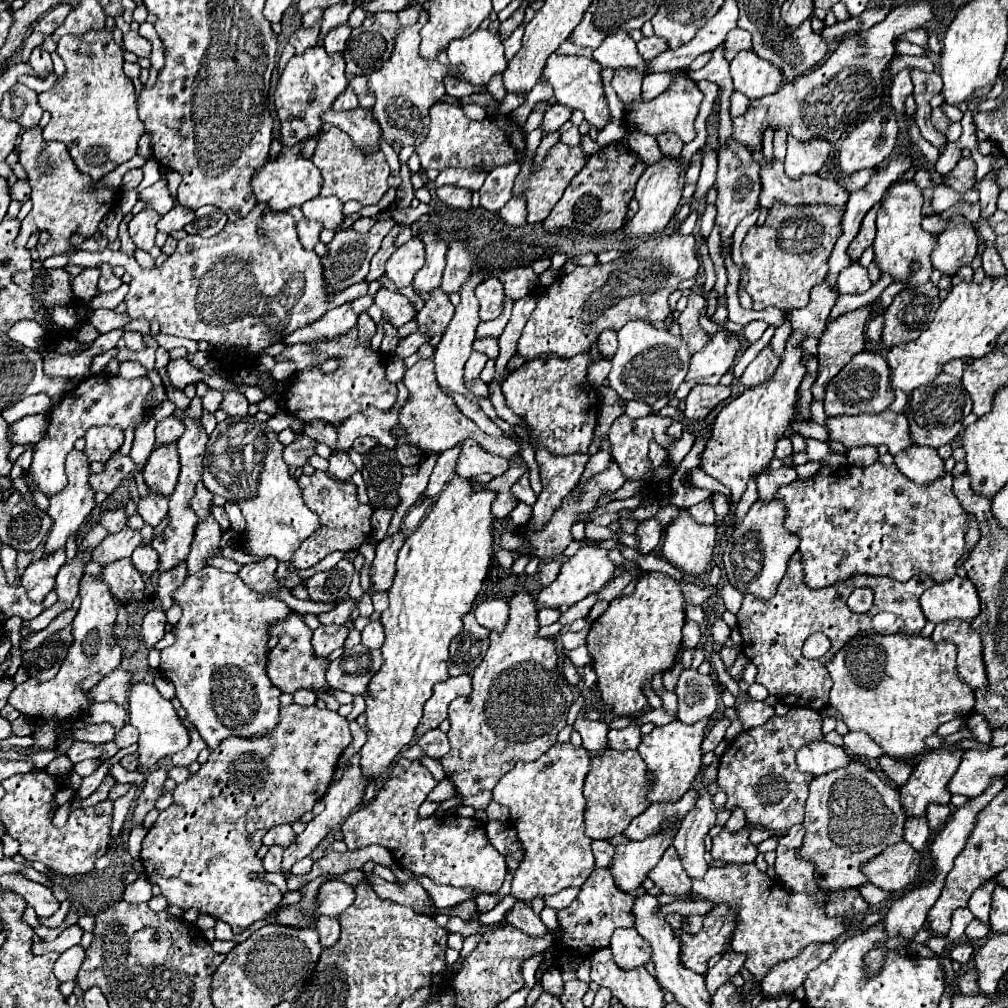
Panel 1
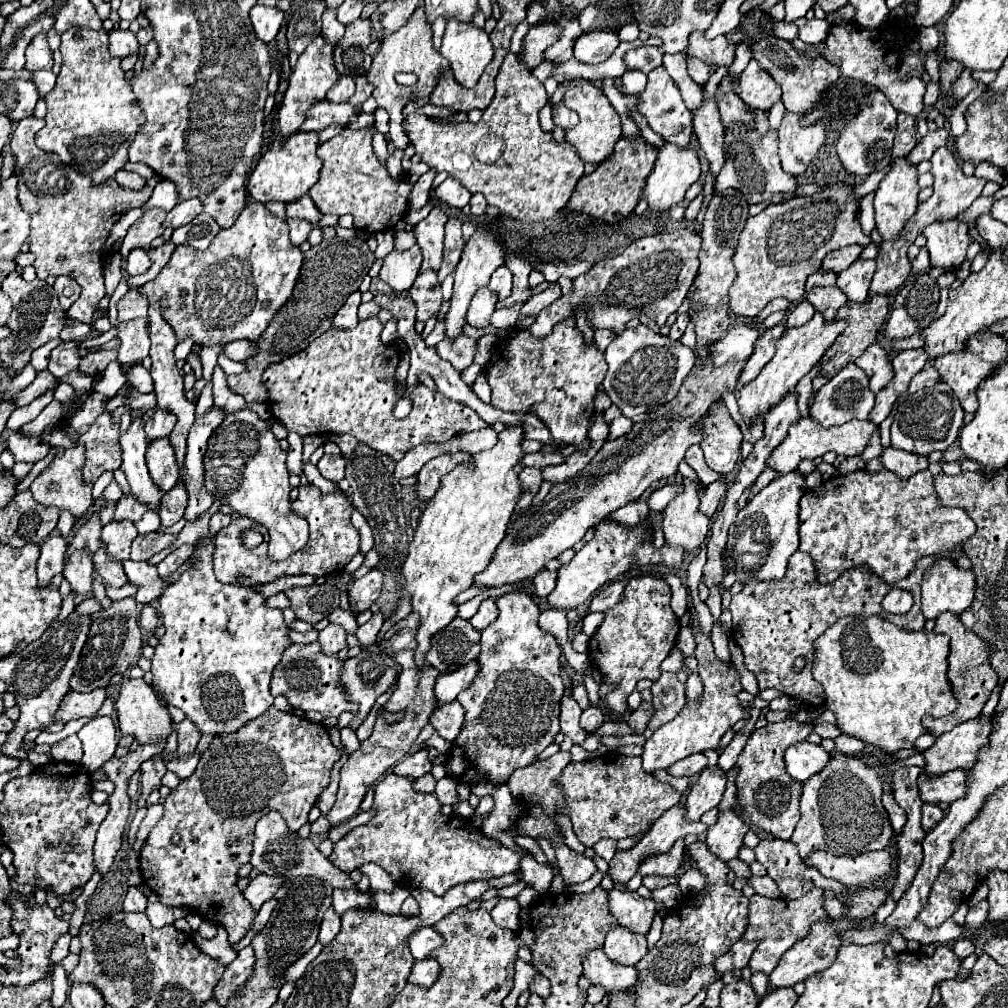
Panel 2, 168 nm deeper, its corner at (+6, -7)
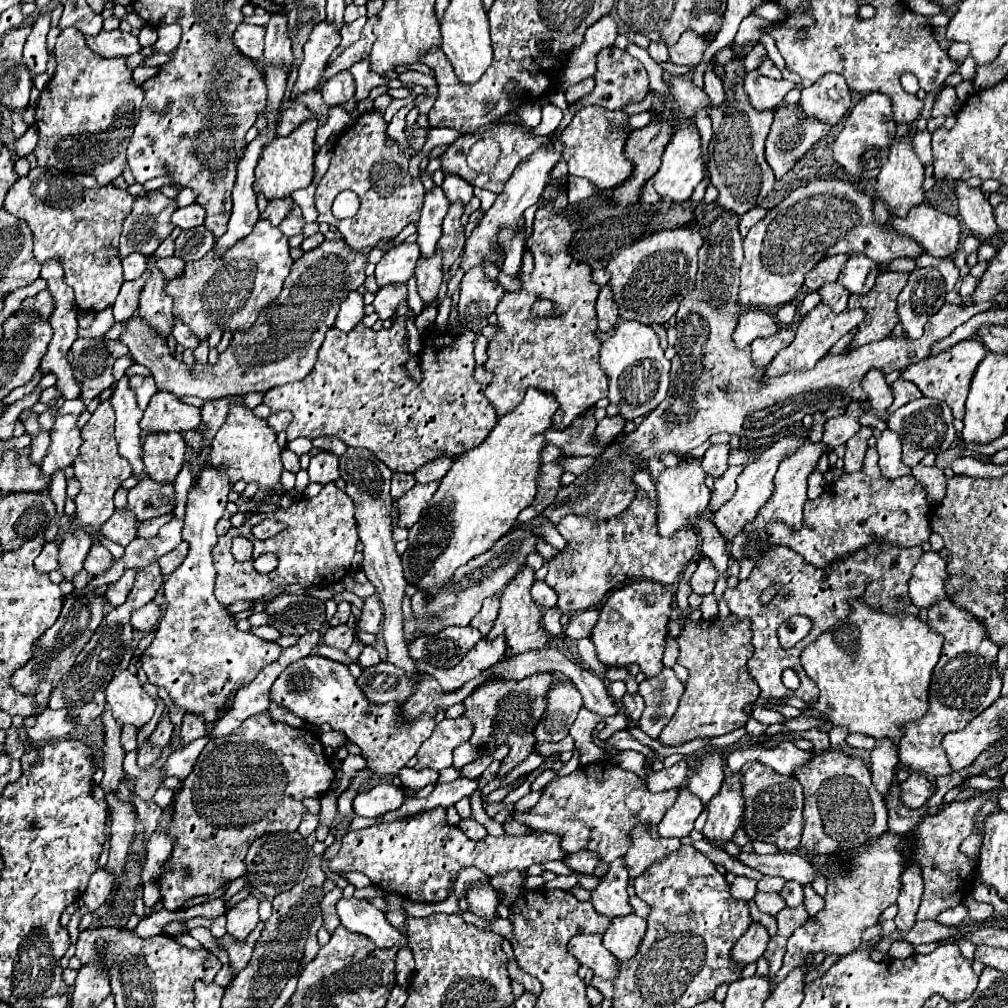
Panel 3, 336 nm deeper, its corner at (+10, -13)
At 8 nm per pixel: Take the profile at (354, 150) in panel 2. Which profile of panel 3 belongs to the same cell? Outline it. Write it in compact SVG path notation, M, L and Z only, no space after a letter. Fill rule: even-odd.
M371 110L367 114L361 114L351 128L339 134L333 146L331 166L319 180L315 190L315 206L319 212L317 222L327 222L335 226L353 250L361 250L363 246L375 248L379 240L395 238L409 222L419 220L419 212L425 200L425 188L421 180L411 180L407 168L409 158L421 150L427 128L413 128L415 138L413 142L409 142L405 154L401 154L397 146L387 146L385 128L387 122L383 120L381 112ZM341 190L353 190L361 200L361 208L353 218L337 220L331 214L331 204Z

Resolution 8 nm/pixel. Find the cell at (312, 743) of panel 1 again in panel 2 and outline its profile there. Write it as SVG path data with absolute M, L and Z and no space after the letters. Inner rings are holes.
M273 706L265 714L243 724L237 732L229 736L215 736L209 748L201 754L197 770L189 778L181 780L181 784L165 798L165 812L149 832L139 856L143 884L149 884L149 888L161 896L163 904L189 908L205 920L225 926L229 932L229 942L237 944L249 932L249 926L257 916L257 912L245 904L245 898L237 888L237 870L249 862L253 828L257 820L267 812L277 810L285 818L289 830L297 832L303 824L307 824L309 810L329 786L331 768L339 758L341 750L331 744L323 724L309 722L291 712L279 712ZM173 834L181 834L179 844L171 842Z

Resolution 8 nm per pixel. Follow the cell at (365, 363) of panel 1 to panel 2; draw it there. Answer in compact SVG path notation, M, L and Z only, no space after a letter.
M377 316L361 320L357 328L353 330L341 330L331 328L325 334L321 334L305 352L299 352L297 356L291 356L285 360L285 364L273 364L273 368L265 370L265 386L269 394L269 406L273 416L289 430L297 432L299 436L309 434L351 434L359 442L375 448L377 452L387 454L393 460L401 460L411 448L423 444L423 442L447 442L457 434L483 430L487 428L487 422L469 406L453 402L443 392L433 392L425 386L416 387L410 399L412 410L403 420L397 420L393 416L393 408L401 394L397 392L397 378L395 370L399 364L399 348L393 344L383 344L379 340L379 334L383 330L383 324Z

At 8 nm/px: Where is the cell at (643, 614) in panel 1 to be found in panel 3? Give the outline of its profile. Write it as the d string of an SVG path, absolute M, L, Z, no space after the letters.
M637 580L615 590L601 608L601 616L593 628L591 640L597 650L597 658L605 666L629 666L637 664L647 678L657 676L663 670L661 658L665 650L667 620L671 614L673 594L651 580Z

